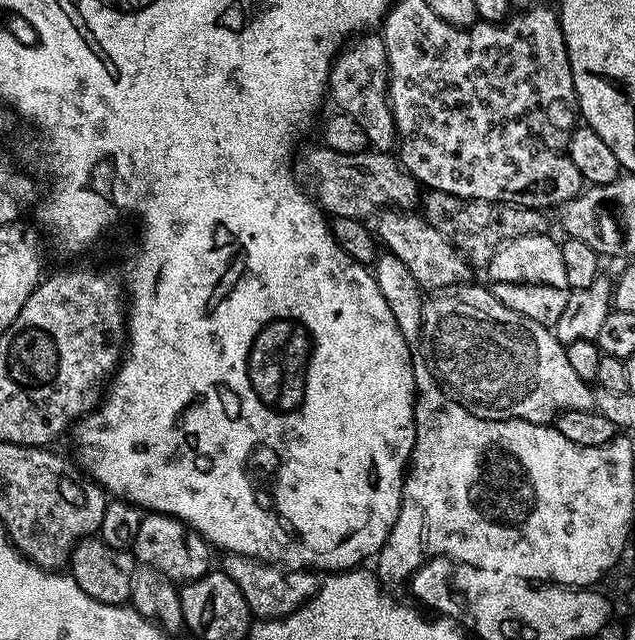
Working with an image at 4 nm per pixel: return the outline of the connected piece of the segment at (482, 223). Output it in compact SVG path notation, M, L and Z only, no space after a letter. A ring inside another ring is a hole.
M430 191L425 194L424 216L436 231L440 231L450 241L453 241L462 256L474 267L489 265L496 251L507 245L512 239L520 239L524 235L537 233L549 234L550 221L541 209L513 205L507 201L485 201L484 199L468 199L453 197L451 193Z

